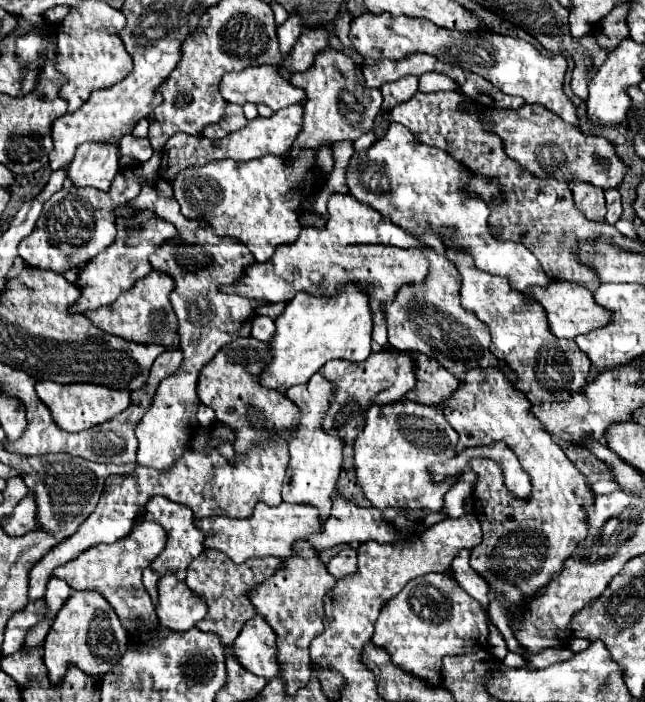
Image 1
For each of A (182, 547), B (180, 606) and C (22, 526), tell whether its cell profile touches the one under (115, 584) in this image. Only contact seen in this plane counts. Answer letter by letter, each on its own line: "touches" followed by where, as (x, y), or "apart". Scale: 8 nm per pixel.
A: touches (165, 537)
B: touches (157, 616)
C: apart

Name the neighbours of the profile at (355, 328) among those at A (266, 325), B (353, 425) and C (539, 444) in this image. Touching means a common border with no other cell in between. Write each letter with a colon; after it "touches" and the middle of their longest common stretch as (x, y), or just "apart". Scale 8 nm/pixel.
A: touches (273, 332)
B: touches (348, 359)
C: apart

